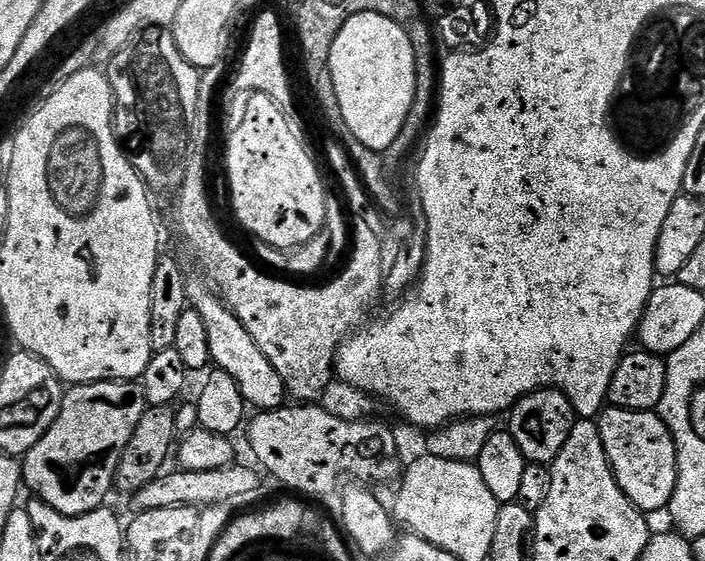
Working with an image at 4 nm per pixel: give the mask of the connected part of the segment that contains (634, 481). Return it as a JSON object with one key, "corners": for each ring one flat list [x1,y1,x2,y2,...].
{"corners":[[608,406,600,413,598,423,614,478,632,504,645,514,667,509,676,489,678,458,676,443,664,419,655,411,635,412]]}

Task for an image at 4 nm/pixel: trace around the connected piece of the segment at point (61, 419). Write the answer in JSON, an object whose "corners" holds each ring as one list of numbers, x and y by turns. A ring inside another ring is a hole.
{"corners":[[99,380,96,384,78,384,69,387,64,394,62,402,62,410,58,410,58,418,54,418,54,422,50,426,50,430,46,430,46,434,42,434,42,438,31,448,29,452,25,452,22,457,22,484,25,489,32,491,31,495,37,500,46,502,54,510,58,510,64,516,81,516,87,512,93,512,95,508,101,507,105,503,104,500,108,496,108,491,113,491,116,482,116,471,118,470,118,462,122,458,122,454,126,450,126,446,130,442,130,438,134,434,134,430,142,423,146,415,146,401,144,398,144,389,139,383,129,382,126,380]]}

